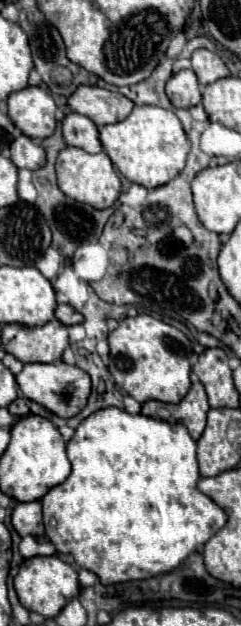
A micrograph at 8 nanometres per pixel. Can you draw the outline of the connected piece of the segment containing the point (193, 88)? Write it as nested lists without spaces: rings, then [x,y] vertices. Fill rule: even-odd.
[[[192,70],[176,72],[166,84],[166,96],[174,108],[192,108],[202,100],[202,88]]]

